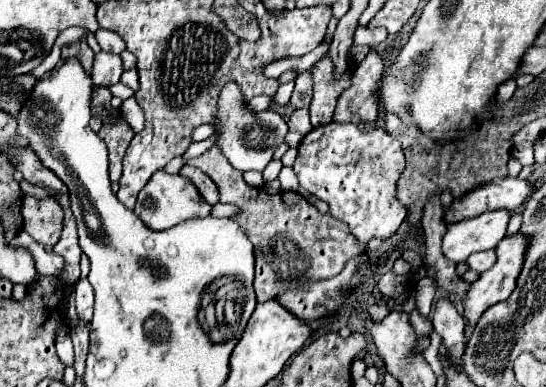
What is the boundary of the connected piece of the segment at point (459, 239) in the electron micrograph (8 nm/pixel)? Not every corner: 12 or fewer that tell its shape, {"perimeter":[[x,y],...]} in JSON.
{"perimeter":[[507,209],[449,225],[443,255],[457,263],[497,247],[507,235]]}

